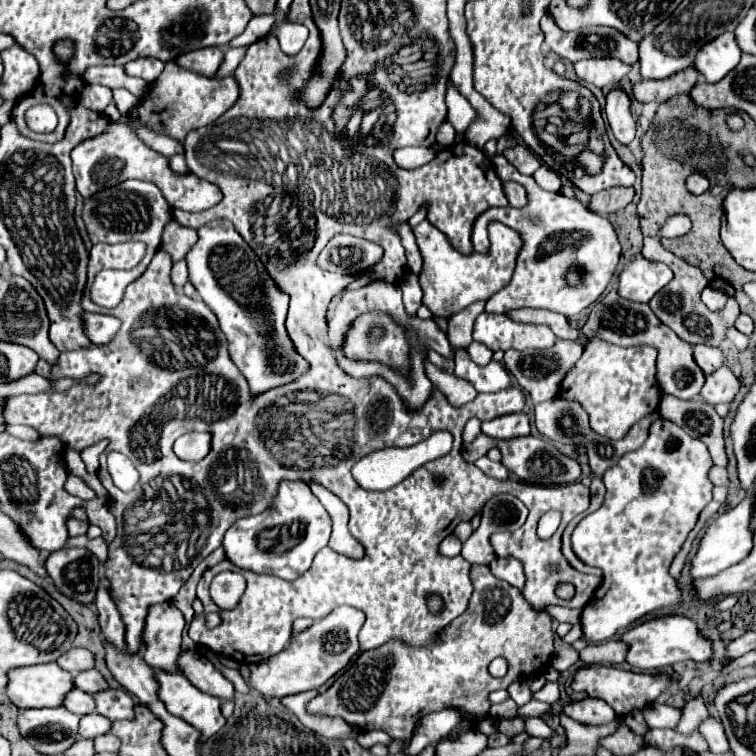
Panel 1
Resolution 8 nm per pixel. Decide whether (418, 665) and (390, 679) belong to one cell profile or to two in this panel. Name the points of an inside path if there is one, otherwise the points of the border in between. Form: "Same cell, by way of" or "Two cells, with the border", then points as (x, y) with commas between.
Same cell, by way of (402, 670)

